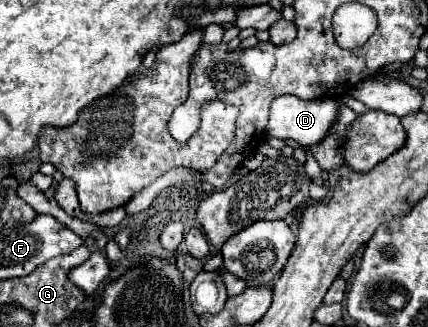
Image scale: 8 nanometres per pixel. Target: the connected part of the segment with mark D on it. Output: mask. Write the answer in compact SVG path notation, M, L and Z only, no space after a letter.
M278 96L278 100L272 102L270 106L270 118L268 118L268 126L266 126L266 136L274 136L274 138L288 138L294 140L302 146L312 146L316 142L320 142L338 112L338 104L332 98L322 98L322 100L300 100L296 96Z

